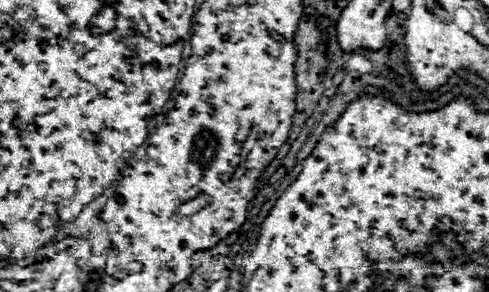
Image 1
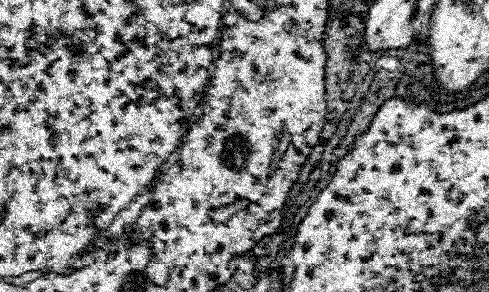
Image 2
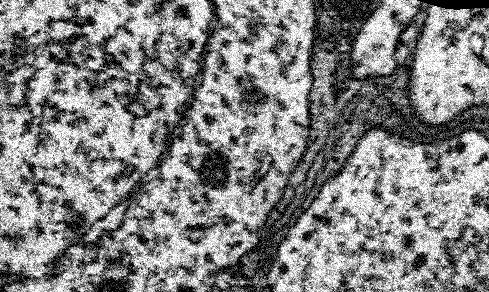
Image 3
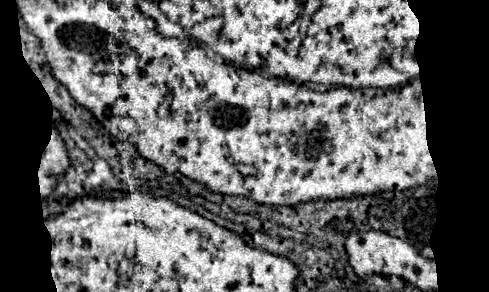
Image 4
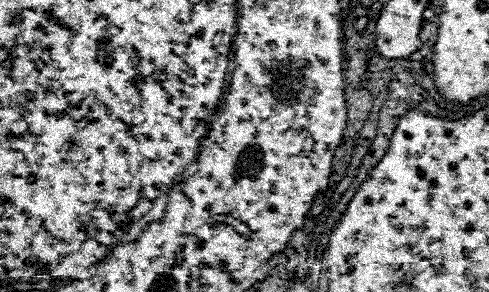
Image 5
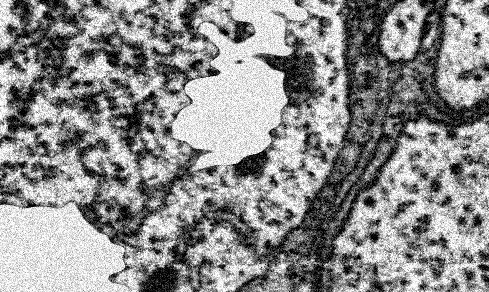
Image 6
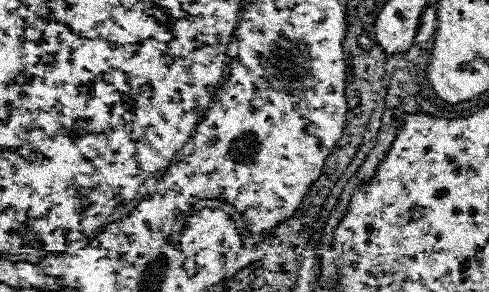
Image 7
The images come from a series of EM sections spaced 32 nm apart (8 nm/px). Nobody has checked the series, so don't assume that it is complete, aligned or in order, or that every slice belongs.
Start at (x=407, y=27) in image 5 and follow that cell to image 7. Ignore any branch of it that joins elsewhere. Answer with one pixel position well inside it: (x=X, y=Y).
(x=397, y=25)

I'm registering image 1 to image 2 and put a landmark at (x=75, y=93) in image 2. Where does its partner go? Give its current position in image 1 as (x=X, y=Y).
(x=44, y=84)

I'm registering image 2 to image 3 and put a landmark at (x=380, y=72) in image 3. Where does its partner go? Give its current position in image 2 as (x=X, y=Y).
(x=394, y=47)

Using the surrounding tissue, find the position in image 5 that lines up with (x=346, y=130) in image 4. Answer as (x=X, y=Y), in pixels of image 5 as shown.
(x=276, y=45)

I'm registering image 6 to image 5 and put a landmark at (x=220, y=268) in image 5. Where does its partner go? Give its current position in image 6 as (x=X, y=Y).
(x=219, y=263)

